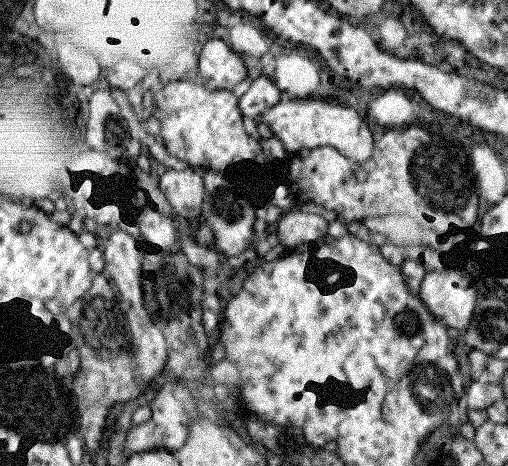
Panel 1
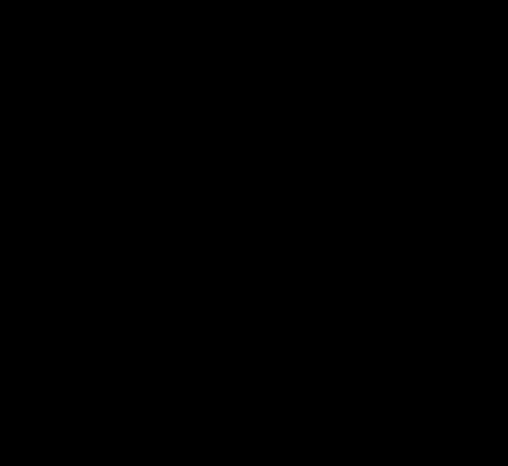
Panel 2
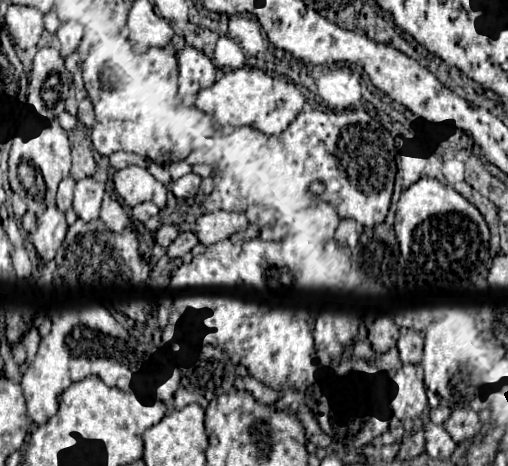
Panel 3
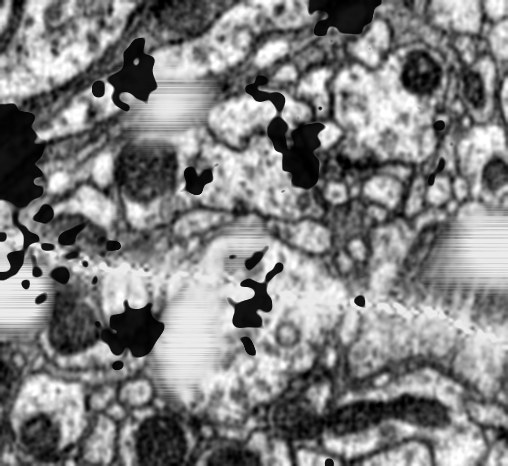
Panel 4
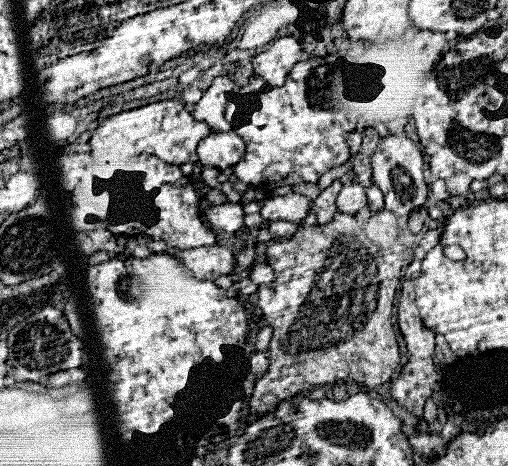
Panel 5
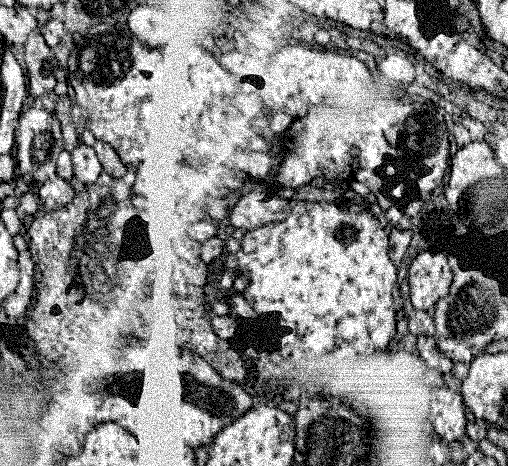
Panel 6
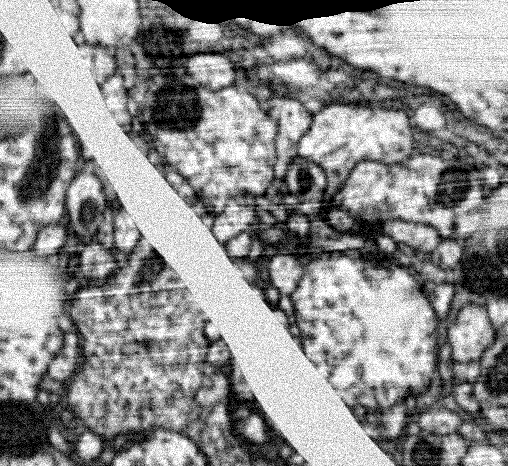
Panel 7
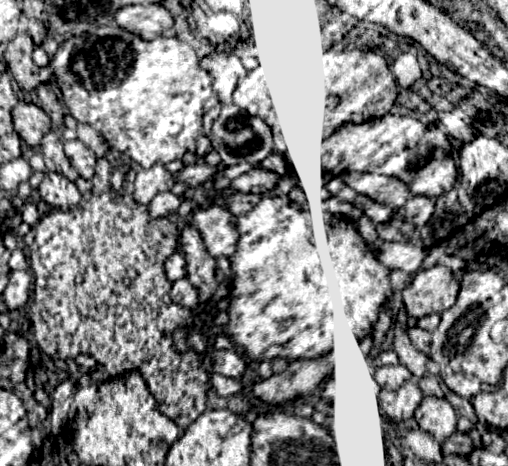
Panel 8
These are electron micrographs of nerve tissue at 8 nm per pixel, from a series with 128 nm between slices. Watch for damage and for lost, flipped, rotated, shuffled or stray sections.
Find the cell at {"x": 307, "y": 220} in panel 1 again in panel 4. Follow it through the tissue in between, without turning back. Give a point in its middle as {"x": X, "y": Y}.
{"x": 309, "y": 236}

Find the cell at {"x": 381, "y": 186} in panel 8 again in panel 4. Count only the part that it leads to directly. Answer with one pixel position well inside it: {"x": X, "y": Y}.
{"x": 198, "y": 221}

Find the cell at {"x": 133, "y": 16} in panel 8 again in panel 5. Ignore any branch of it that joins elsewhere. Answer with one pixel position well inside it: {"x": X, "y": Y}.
{"x": 272, "y": 65}

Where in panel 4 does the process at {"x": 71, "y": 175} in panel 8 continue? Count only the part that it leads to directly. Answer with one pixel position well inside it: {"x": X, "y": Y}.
{"x": 460, "y": 188}

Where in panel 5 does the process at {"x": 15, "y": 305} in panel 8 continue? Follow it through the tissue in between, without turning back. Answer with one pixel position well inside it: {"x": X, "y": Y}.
{"x": 415, "y": 384}

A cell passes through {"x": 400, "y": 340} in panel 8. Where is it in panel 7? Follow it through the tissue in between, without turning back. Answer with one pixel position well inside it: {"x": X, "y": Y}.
{"x": 445, "y": 363}

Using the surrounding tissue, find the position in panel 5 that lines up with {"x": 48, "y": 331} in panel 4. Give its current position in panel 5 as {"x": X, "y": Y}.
{"x": 10, "y": 346}

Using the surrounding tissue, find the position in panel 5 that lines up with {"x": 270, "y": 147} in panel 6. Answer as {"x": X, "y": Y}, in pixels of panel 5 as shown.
{"x": 198, "y": 198}

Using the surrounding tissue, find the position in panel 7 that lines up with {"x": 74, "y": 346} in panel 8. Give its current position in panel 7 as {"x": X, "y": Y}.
{"x": 110, "y": 414}

